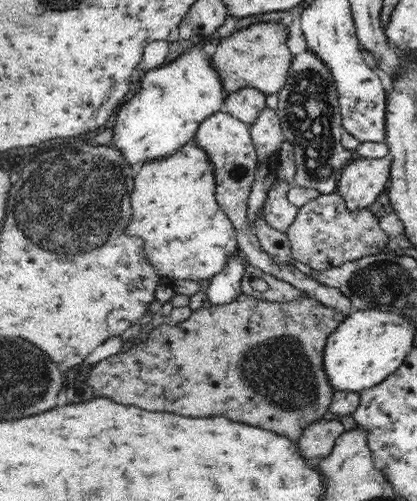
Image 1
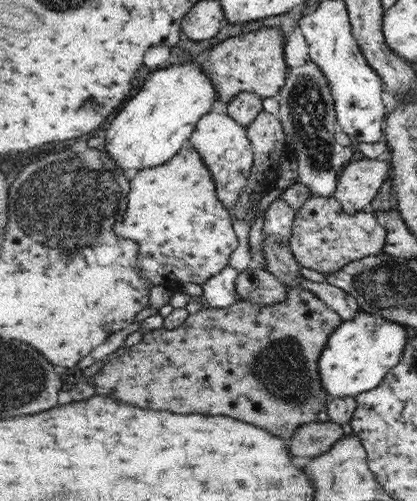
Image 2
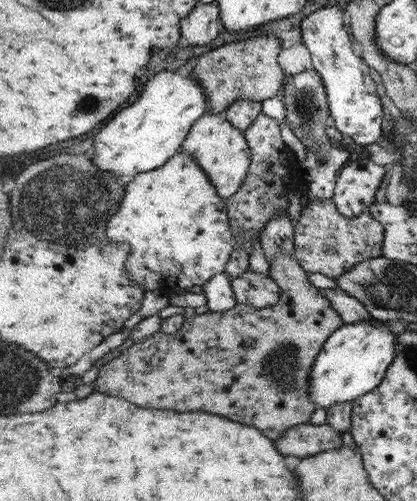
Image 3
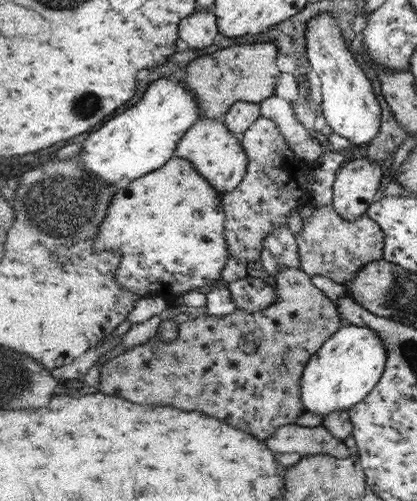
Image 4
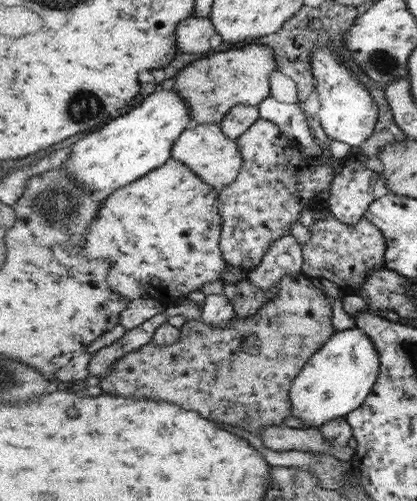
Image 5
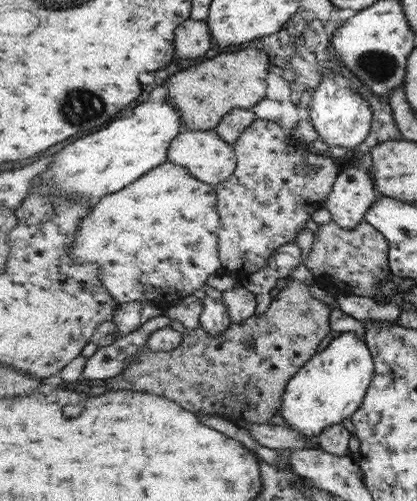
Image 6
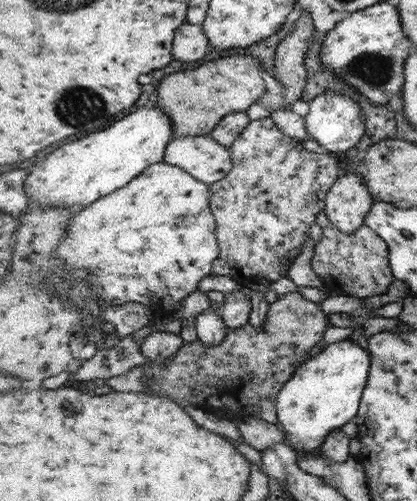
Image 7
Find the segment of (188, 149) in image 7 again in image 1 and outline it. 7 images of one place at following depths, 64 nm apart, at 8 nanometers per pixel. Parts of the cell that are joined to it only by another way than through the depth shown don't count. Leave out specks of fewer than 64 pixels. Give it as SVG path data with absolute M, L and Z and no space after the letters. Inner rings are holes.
M220 110L215 115L206 119L200 130L197 132L195 141L210 154L214 166L216 166L217 196L220 205L232 219L232 227L236 231L236 240L239 243L239 251L252 266L272 274L275 278L288 282L292 287L298 288L298 291L307 293L310 298L321 301L329 308L342 313L345 318L354 312L351 299L344 296L338 288L331 288L321 284L302 273L292 264L283 264L276 262L268 252L266 252L259 243L253 229L248 226L247 205L250 201L251 188L255 182L255 175L258 173L259 153L256 152L255 142L252 140L250 124L238 120L238 118Z

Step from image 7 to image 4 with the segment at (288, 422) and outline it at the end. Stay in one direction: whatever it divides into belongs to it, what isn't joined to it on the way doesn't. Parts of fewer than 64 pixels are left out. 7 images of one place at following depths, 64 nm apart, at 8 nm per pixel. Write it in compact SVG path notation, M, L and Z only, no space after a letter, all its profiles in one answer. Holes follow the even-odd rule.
M352 324L341 326L331 336L331 339L320 348L320 351L312 355L311 362L308 362L307 366L304 367L303 375L300 377L300 402L304 404L304 413L310 412L326 417L334 412L348 411L349 408L356 406L371 394L371 391L380 382L387 362L387 349L372 328Z

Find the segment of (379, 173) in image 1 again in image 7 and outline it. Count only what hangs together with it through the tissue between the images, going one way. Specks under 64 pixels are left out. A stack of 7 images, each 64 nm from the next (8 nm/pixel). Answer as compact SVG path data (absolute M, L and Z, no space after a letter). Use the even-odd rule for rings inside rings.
M346 172L328 191L325 213L334 228L352 234L364 226L364 220L372 207L370 190L362 176Z

